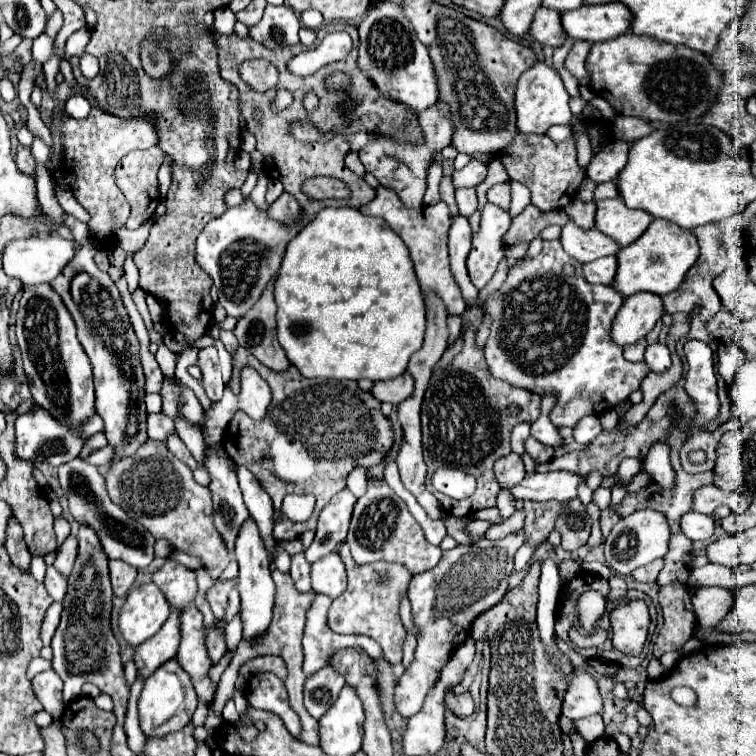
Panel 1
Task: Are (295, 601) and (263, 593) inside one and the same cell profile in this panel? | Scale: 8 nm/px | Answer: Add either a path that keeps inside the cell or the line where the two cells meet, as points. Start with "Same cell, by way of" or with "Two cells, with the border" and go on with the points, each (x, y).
Two cells, with the border (242, 641), (255, 641), (263, 637), (271, 625), (276, 594), (276, 586), (272, 579), (273, 568)

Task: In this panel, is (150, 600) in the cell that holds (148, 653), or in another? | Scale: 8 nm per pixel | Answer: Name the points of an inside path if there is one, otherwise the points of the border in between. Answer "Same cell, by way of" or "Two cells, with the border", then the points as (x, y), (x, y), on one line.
Two cells, with the border (135, 649), (159, 632), (167, 618), (169, 618), (172, 609)

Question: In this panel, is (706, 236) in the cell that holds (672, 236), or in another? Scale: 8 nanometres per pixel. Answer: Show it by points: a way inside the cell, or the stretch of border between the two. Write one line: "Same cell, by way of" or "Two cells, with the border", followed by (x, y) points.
Two cells, with the border (674, 291), (681, 285), (685, 274), (687, 274), (689, 268), (699, 258), (699, 243), (697, 242), (697, 237), (691, 231)

